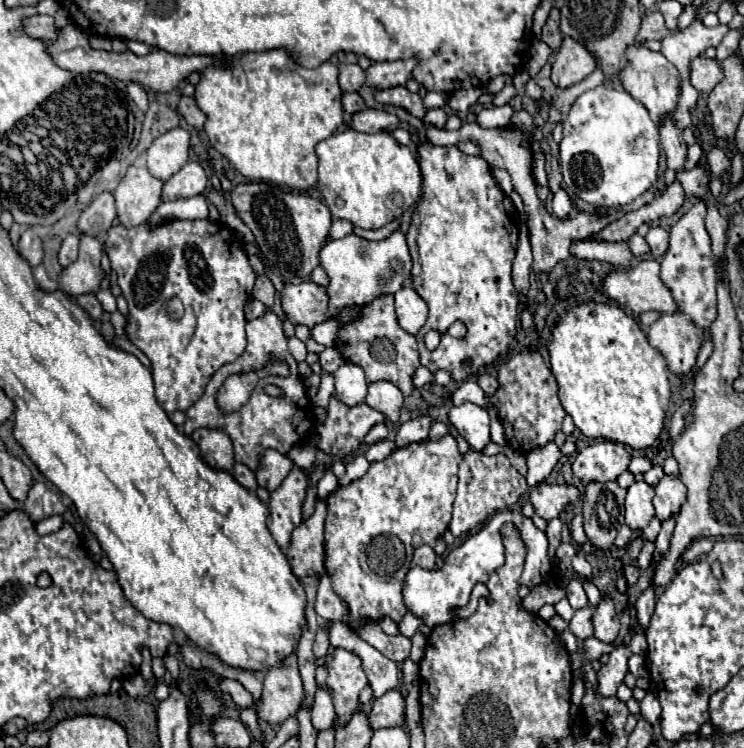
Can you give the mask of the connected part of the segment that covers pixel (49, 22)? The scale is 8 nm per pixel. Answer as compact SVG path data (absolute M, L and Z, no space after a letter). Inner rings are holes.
M32 16L24 20L24 30L26 34L30 34L32 38L40 38L40 40L54 40L58 38L58 28L54 26L54 18L52 16Z

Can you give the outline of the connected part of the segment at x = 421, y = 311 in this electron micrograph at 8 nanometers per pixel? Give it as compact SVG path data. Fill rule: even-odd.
M410 286L398 290L394 294L394 300L396 300L396 316L398 316L398 324L410 332L410 334L416 334L424 322L426 322L426 316L428 316L428 306L426 302L418 296L418 292Z

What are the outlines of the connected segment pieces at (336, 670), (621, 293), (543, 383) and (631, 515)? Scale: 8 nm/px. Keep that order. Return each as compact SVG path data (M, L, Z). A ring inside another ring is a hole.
M336 650L334 660L328 666L326 684L334 694L334 706L338 724L346 724L358 708L358 694L368 684L362 670L362 662L350 650Z
M642 260L634 268L610 272L606 276L604 292L606 292L606 296L626 304L632 314L642 314L642 312L648 312L648 310L656 310L660 314L674 314L674 312L678 312L678 306L676 306L676 302L672 298L672 292L660 280L660 264L656 260Z
M524 348L500 368L498 382L498 392L488 398L498 410L508 444L520 452L530 452L552 442L554 434L562 426L566 412L558 398L558 384L552 372L546 368L540 352L530 352L530 348Z
M640 478L628 488L624 508L626 508L626 524L630 526L630 530L640 532L654 518L652 498L654 498L654 488Z

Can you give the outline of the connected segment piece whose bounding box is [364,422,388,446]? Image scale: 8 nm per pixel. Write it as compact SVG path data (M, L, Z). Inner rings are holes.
M376 424L376 426L372 426L372 430L366 434L366 438L364 438L364 444L374 444L374 442L378 442L378 440L384 440L386 438L386 434L388 434L388 428L386 428L386 424Z

